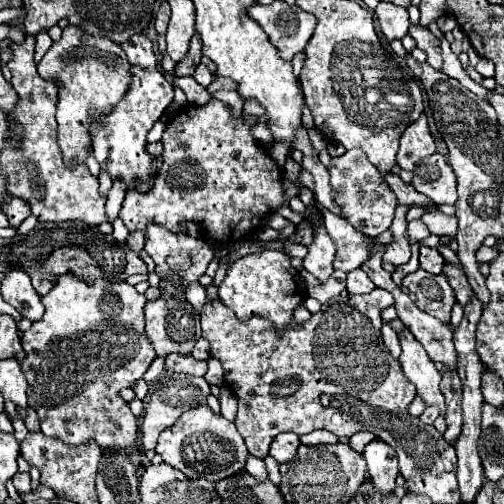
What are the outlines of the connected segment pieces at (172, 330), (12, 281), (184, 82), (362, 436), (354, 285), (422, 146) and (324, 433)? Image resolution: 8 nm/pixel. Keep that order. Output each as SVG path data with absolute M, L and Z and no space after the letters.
M158 298L154 302L146 302L146 334L158 356L168 356L170 352L190 354L194 342L200 338L198 326L200 312L192 308L190 302L178 298Z
M10 270L6 272L6 278L2 280L2 298L12 304L24 318L36 320L42 318L44 306L40 302L40 296L30 284L30 276L22 270Z
M175 77L173 81L174 87L181 88L188 97L190 106L202 106L207 104L211 96L206 88L198 84L193 77Z
M358 432L356 436L352 436L350 440L348 440L348 444L350 444L350 448L354 450L354 452L364 452L364 446L370 442L370 434L368 432Z
M360 268L354 272L348 272L348 292L350 294L370 294L372 290L374 290L374 284Z
M422 114L416 122L412 122L402 138L400 138L400 150L398 150L398 164L400 168L404 170L412 170L414 164L430 154L436 152L436 144L434 144L434 138L428 130L428 122L426 122L426 116Z
M316 430L316 432L310 432L306 436L300 436L300 441L304 445L314 446L318 444L332 444L336 442L336 438L328 432L328 430Z

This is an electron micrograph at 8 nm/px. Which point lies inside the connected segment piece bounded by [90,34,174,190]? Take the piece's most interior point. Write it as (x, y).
(118, 137)

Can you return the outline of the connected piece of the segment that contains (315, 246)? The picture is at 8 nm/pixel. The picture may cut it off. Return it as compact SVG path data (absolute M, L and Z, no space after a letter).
M306 206L304 218L314 228L314 240L308 246L308 254L304 258L304 268L310 274L314 274L320 282L326 282L334 270L332 262L334 262L334 254L336 254L336 244L328 236L324 222L322 222L322 216L318 214L318 210L314 206Z

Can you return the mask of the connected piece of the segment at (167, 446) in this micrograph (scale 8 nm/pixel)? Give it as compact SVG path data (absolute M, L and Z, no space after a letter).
M206 404L184 412L174 426L166 428L158 438L156 452L164 458L166 464L182 470L186 476L208 476L208 480L212 482L242 472L248 458L248 448L244 444L244 438L238 434L234 422L222 418L220 414L214 414Z

